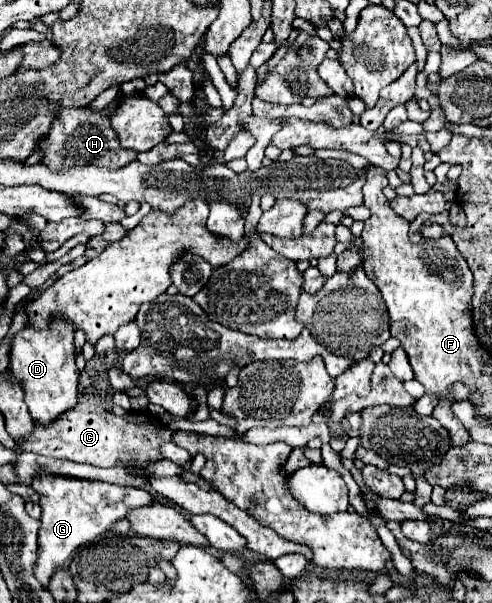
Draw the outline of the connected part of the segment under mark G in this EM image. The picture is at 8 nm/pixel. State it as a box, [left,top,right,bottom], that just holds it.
[31,471,155,585]

